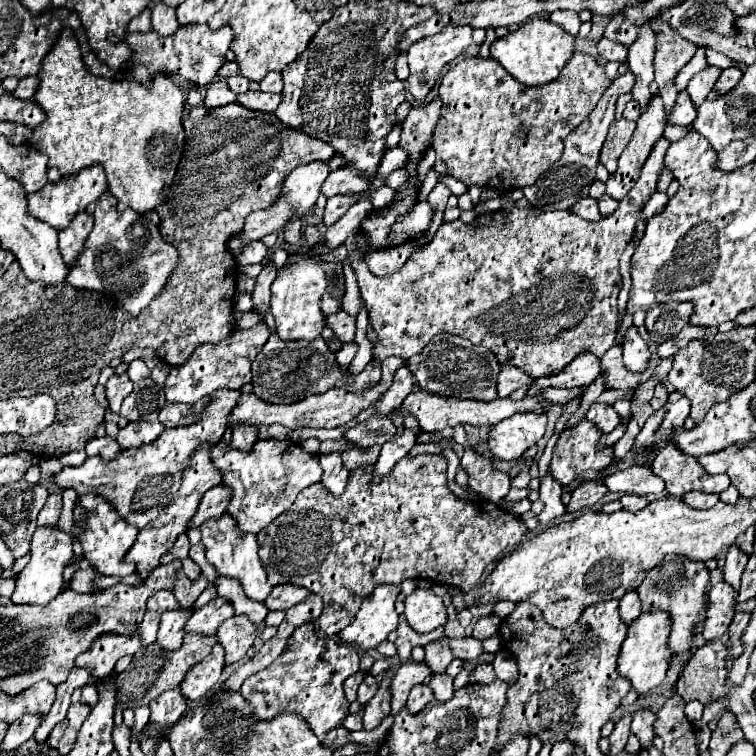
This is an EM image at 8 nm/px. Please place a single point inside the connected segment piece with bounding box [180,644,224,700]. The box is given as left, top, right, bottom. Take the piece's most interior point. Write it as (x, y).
(205, 674)

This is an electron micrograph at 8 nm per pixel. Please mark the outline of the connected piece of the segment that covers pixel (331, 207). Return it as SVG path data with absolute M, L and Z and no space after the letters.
M352 194L352 196L334 196L334 198L328 198L326 202L326 210L324 210L324 224L330 226L334 222L338 222L346 210L356 204L360 200L360 194Z

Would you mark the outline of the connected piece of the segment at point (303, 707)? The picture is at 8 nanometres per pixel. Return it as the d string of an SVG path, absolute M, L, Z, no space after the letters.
M302 624L288 638L286 650L262 672L252 674L240 688L242 696L252 704L254 716L262 720L272 720L282 712L300 714L312 732L324 740L324 734L338 728L348 714L350 702L344 696L344 680L358 670L358 650L350 644L340 644L338 640L318 638L314 624Z

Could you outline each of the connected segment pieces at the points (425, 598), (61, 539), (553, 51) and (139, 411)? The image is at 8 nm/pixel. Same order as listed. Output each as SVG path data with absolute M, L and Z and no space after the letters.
M418 588L414 594L406 598L406 622L420 634L432 632L438 626L448 622L448 612L440 596L436 596L432 590Z
M36 528L34 538L32 538L32 560L30 564L16 576L16 590L12 594L12 602L14 604L48 604L56 594L60 594L64 580L62 580L62 572L68 564L68 560L72 558L72 534L62 532L60 528Z
M532 18L526 20L518 30L508 32L502 38L496 38L490 44L490 56L498 60L518 82L526 86L540 86L558 78L560 70L574 54L574 40L576 38L572 34L552 24L548 18Z
M144 378L134 384L132 394L124 400L120 416L124 416L128 422L154 422L166 404L164 386L158 386L152 378Z

